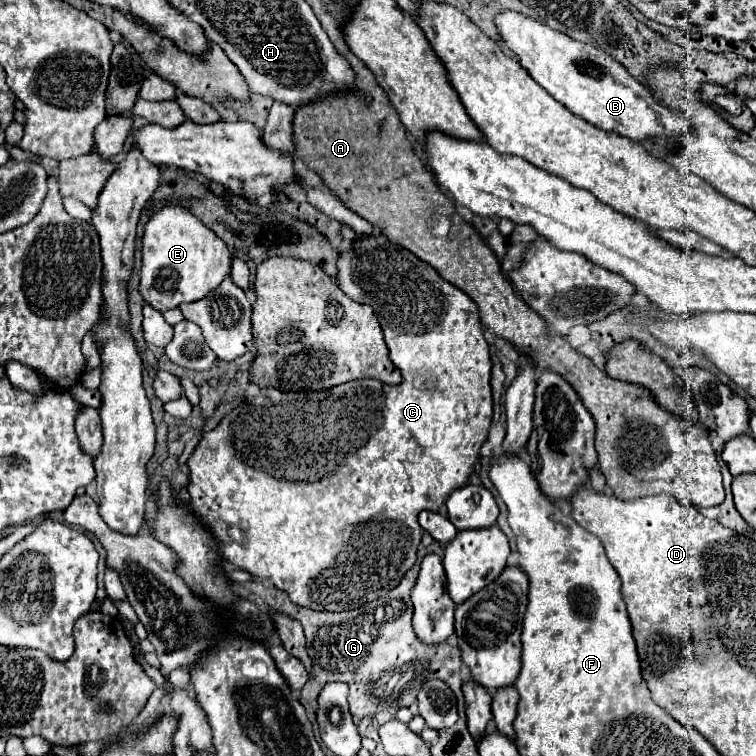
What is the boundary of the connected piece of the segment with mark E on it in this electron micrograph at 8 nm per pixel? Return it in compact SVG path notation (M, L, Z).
M164 206L158 210L144 228L142 238L142 272L140 296L156 310L170 310L182 302L196 302L230 272L232 252L210 228L206 228L188 208Z

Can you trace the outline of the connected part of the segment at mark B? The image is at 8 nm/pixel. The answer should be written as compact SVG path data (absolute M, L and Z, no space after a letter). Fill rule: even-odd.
M500 12L494 16L494 24L504 40L504 46L518 56L522 68L560 104L586 122L628 136L642 142L650 136L676 136L688 132L688 118L684 114L666 110L658 104L648 88L630 76L626 68L606 52L596 50L590 44L576 42L566 34L526 16L520 12Z

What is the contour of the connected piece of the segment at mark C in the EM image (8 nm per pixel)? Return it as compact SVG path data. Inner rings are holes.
M376 230L372 238L358 240L354 244L354 250L340 254L338 280L340 280L340 288L352 300L372 306L384 330L389 358L401 371L402 382L398 386L388 386L382 384L380 380L354 380L326 392L302 392L302 394L282 394L280 390L262 390L248 406L246 404L236 406L224 416L224 420L214 430L206 432L188 460L190 466L188 506L192 508L192 514L200 518L204 526L208 526L212 538L216 538L220 558L250 572L254 578L272 582L278 590L286 592L294 604L312 610L328 610L328 612L352 610L366 602L386 596L414 566L416 548L422 538L418 514L422 510L442 510L450 492L468 484L474 472L474 464L480 460L480 448L488 440L488 428L492 424L492 406L494 406L492 386L490 386L490 370L492 370L490 348L482 332L476 304L472 302L472 298L468 298L468 294L444 282L444 278L440 278L440 274L436 274L432 266L420 262L408 250L388 242L388 238L380 234L380 230Z

